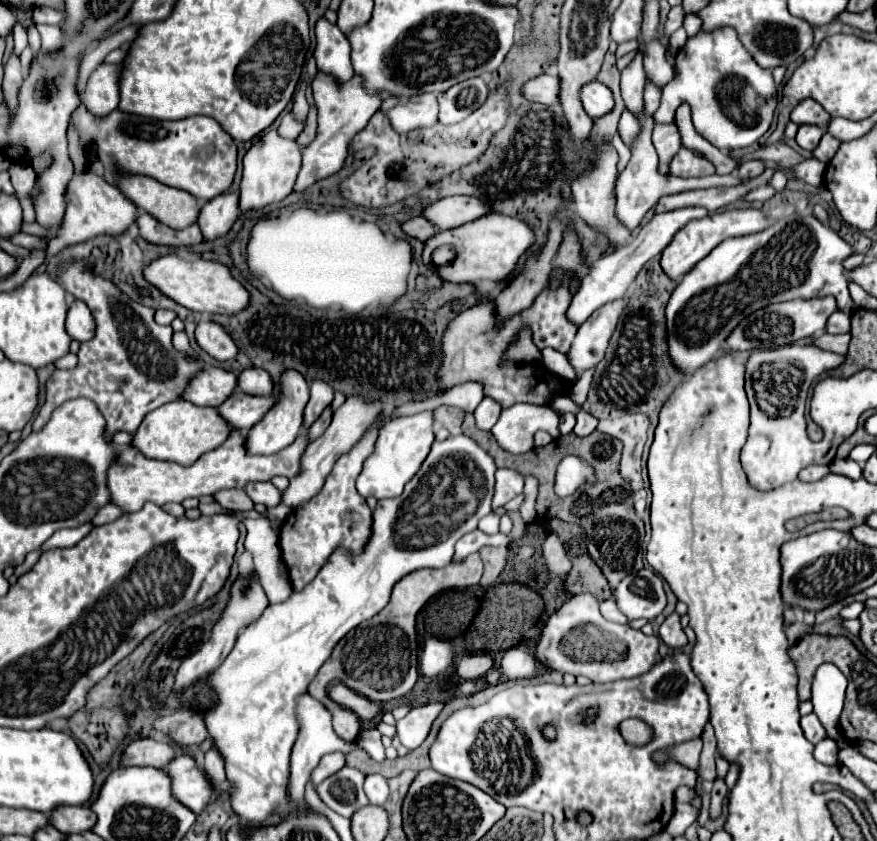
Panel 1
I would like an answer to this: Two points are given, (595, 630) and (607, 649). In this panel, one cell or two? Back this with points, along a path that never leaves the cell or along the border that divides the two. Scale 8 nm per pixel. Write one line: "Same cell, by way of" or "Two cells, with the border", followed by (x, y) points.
Same cell, by way of (602, 640)

